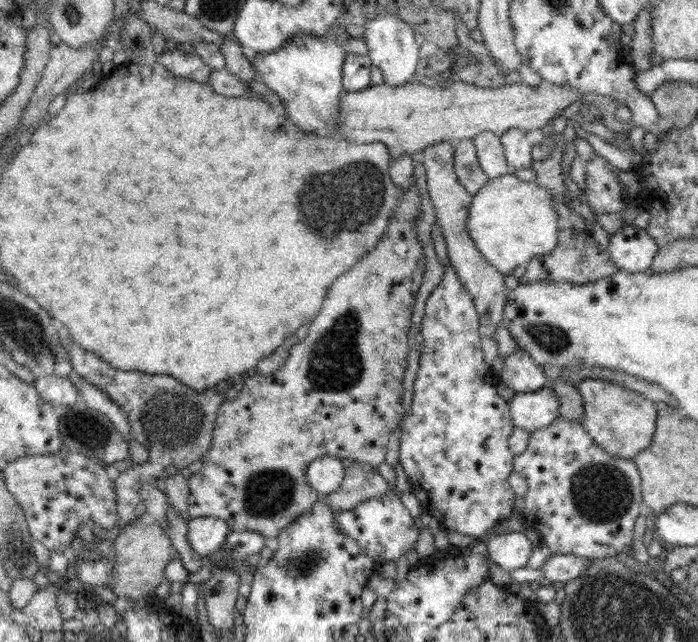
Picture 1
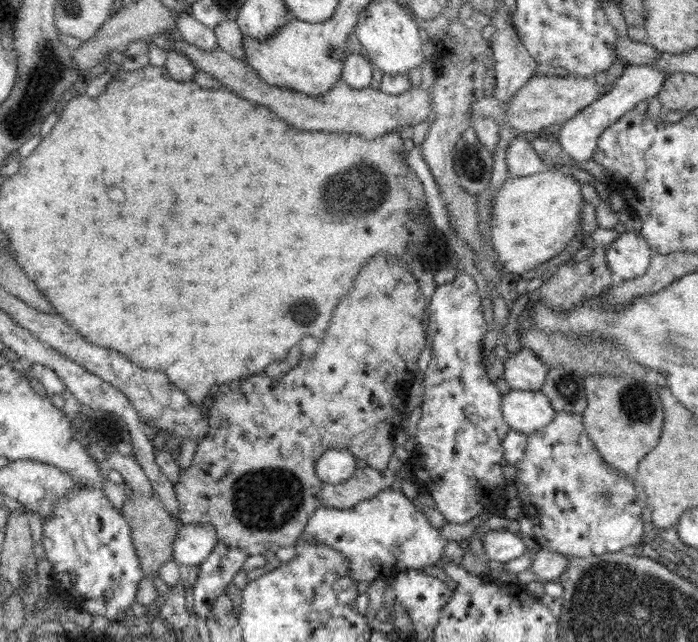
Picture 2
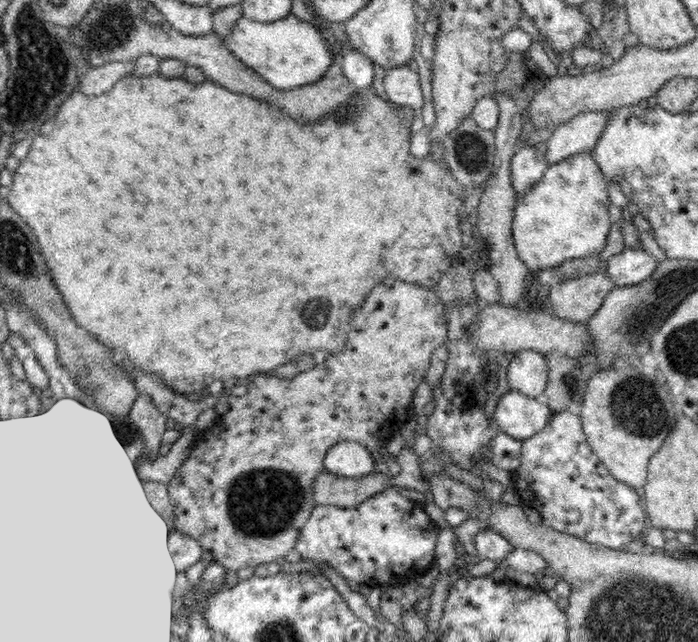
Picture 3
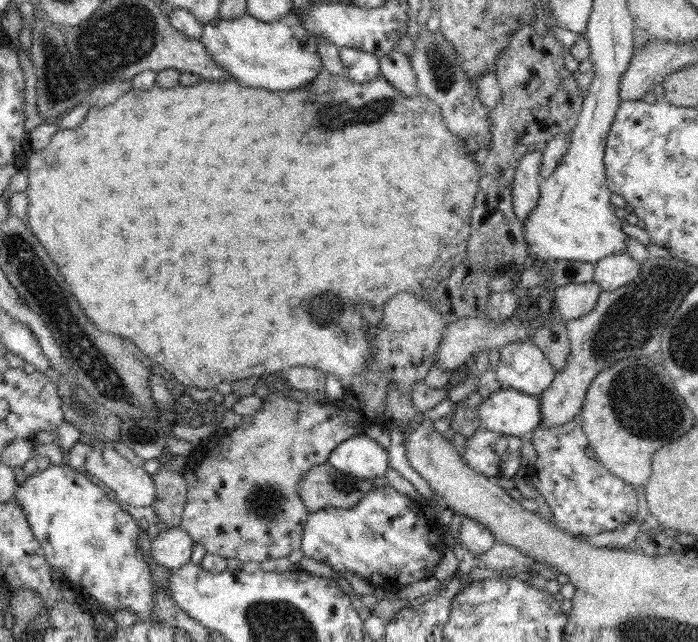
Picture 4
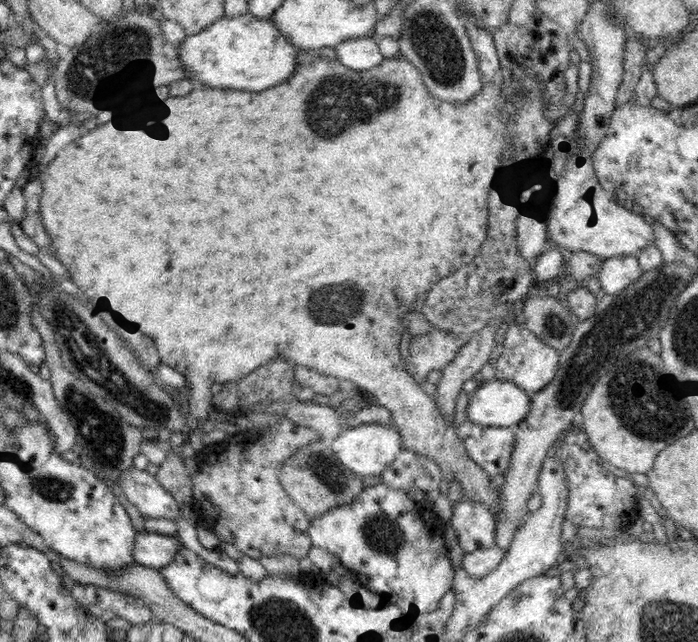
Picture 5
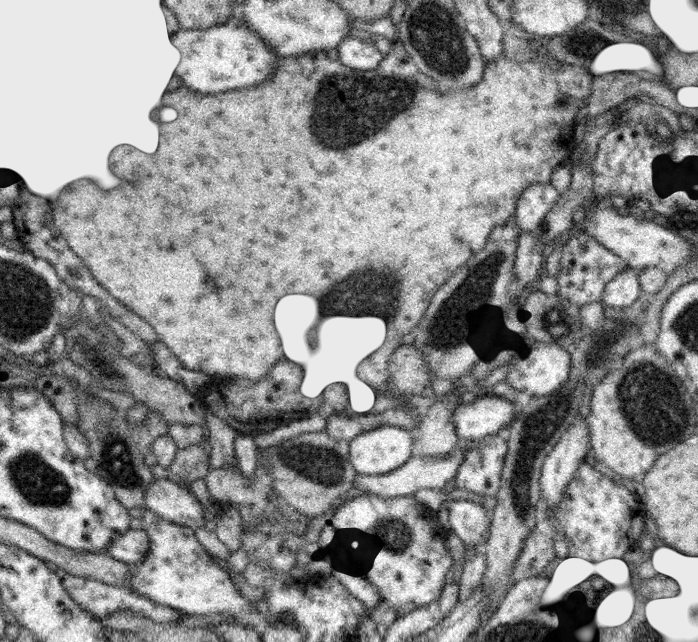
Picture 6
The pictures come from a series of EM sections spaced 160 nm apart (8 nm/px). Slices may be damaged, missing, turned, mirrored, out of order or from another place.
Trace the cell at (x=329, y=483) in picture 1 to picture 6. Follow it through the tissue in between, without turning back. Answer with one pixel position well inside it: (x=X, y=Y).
(x=381, y=451)

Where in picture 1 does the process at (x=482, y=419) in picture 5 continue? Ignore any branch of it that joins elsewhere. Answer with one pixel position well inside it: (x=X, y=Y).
(x=533, y=411)

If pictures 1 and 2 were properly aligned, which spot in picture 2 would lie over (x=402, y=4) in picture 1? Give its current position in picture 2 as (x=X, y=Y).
(x=402, y=4)

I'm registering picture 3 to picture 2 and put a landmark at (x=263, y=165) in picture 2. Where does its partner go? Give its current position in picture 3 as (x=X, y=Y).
(x=264, y=170)

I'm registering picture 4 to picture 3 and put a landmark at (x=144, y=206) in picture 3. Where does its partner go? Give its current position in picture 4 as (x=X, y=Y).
(x=143, y=208)

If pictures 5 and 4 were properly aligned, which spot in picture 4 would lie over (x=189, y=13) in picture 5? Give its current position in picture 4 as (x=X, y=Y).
(x=192, y=4)

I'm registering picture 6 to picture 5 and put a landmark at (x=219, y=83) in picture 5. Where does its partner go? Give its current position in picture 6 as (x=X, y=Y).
(x=222, y=78)

